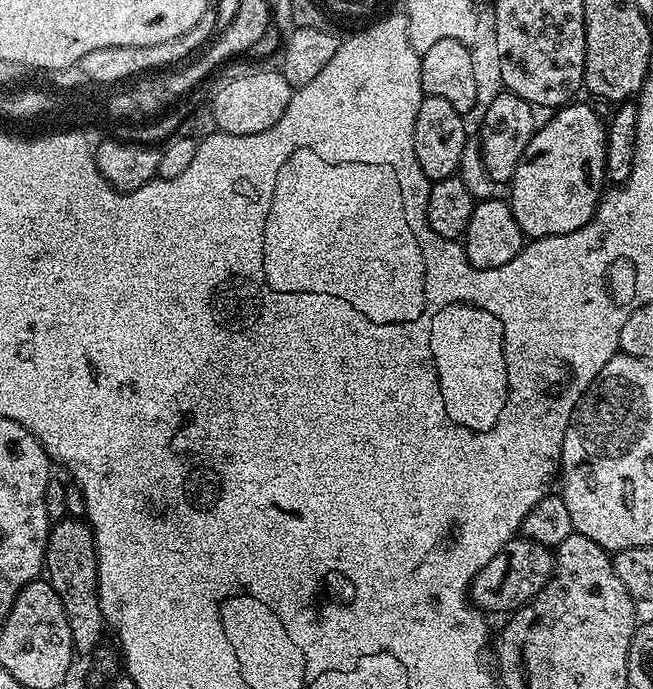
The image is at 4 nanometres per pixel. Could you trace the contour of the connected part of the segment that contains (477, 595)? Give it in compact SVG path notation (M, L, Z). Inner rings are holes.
M514 538L505 551L494 554L494 558L490 558L490 562L486 562L482 570L478 570L470 589L471 603L488 614L511 614L523 604L529 604L546 586L555 571L556 558L553 549L533 540Z

